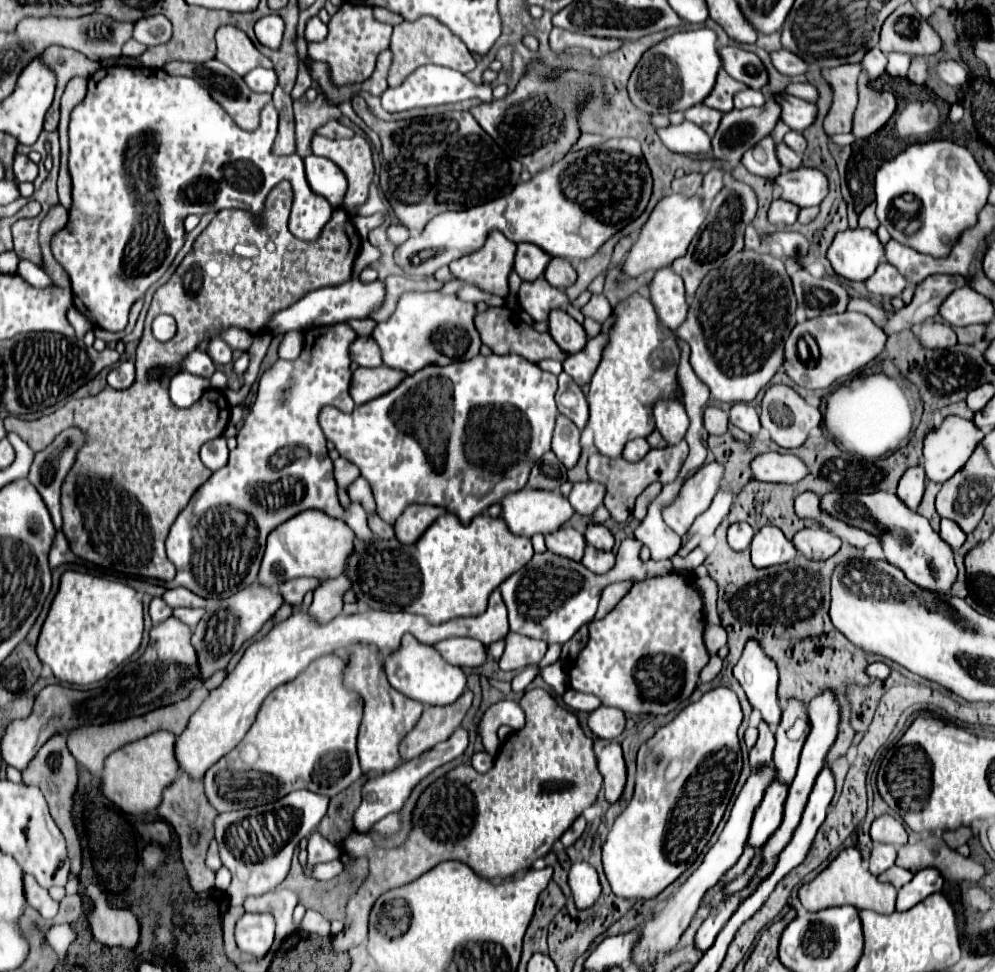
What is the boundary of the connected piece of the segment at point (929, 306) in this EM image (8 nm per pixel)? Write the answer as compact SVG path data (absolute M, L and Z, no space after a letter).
M930 275L914 289L914 299L904 309L896 311L884 325L886 335L912 329L936 315L938 305L954 291L964 287L966 281L960 275Z

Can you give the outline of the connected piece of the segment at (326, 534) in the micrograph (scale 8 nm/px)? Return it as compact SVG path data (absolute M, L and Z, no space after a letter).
M308 511L288 519L284 525L278 525L266 543L266 553L260 565L258 583L262 587L270 587L278 591L284 581L300 579L300 577L314 577L318 581L334 579L344 573L344 557L352 553L354 533L344 525L340 519L332 519L326 513Z

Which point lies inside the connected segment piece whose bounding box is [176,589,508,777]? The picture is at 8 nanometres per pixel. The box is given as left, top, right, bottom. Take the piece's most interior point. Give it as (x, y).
(221, 723)

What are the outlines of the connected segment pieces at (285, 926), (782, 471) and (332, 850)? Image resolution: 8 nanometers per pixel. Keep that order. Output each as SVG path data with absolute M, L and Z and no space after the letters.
M276 889L272 893L266 893L258 899L248 899L244 907L248 905L248 911L256 913L272 913L276 919L276 933L278 937L286 937L292 933L292 911L298 905L300 897L296 891L290 889Z
M764 453L752 461L752 471L758 481L794 485L808 475L808 467L800 457L790 453Z
M312 833L308 837L308 861L304 865L304 875L312 877L312 867L318 863L326 863L332 859L340 859L338 847L334 847L328 839L320 837L318 833Z

